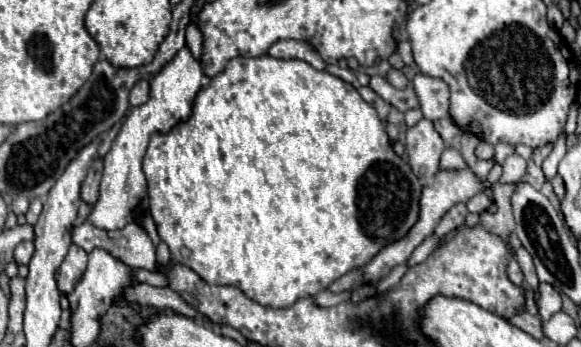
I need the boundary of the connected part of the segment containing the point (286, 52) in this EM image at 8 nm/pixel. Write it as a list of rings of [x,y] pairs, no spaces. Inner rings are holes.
[[[276,41],[268,55],[276,57],[276,59],[302,59],[306,63],[310,63],[314,69],[324,69],[326,63],[322,61],[322,57],[318,55],[318,51],[314,51],[314,47],[306,41]]]

